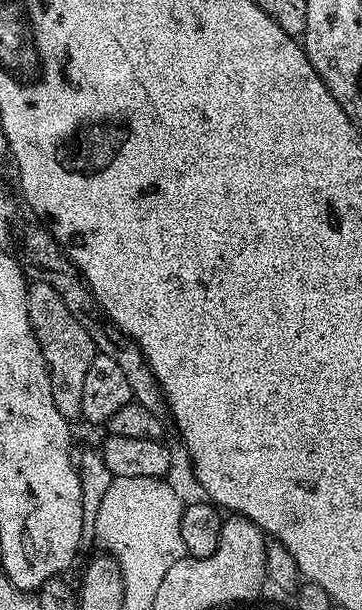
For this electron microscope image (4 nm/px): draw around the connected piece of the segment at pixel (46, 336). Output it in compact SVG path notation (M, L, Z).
M32 281L27 288L27 303L33 332L37 336L39 347L45 356L45 364L51 373L53 404L57 404L57 412L61 412L61 416L65 416L69 424L75 424L75 421L78 423L83 417L81 392L85 385L85 376L97 353L96 339L89 336L89 332L79 323L77 316L69 312L65 300L57 296L57 292L48 282Z

